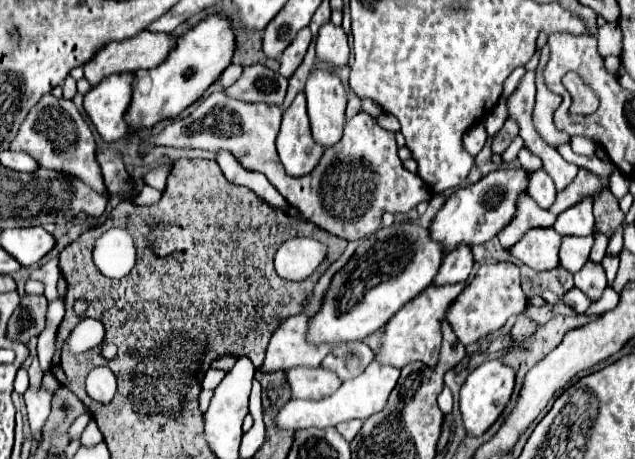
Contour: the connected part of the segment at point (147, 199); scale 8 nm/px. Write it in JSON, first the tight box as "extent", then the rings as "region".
{"extent":[134,185,162,205],"region":[[[144,185],[144,187],[140,189],[140,193],[136,195],[134,203],[136,203],[136,205],[152,205],[152,203],[160,201],[160,195],[162,195],[162,191],[156,191],[154,187]]]}

